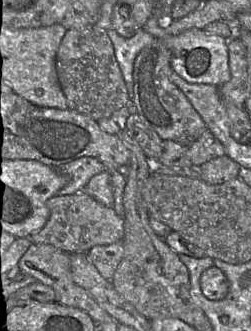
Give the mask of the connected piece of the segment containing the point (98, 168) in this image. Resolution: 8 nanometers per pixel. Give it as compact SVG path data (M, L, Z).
M81 157L54 168L66 179L65 185L57 194L63 196L82 192L82 189L93 176L107 169L102 162L93 157Z

